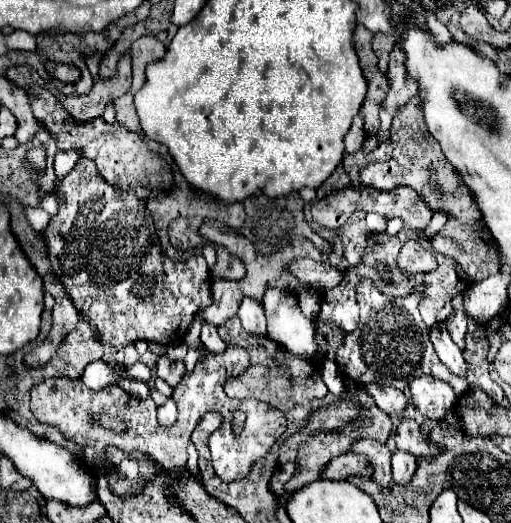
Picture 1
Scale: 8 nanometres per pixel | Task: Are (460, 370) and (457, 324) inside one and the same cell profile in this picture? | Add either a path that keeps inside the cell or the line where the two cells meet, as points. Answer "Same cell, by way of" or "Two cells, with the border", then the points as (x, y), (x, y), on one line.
Two cells, with the border (445, 323), (453, 342), (463, 352)

